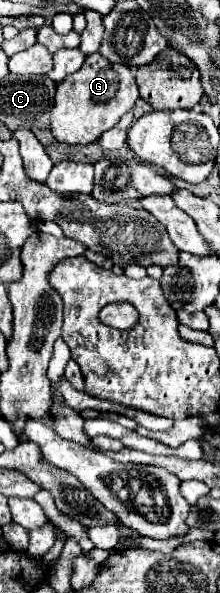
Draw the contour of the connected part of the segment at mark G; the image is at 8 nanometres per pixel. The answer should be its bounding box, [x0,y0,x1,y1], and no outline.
[50,53,138,145]

